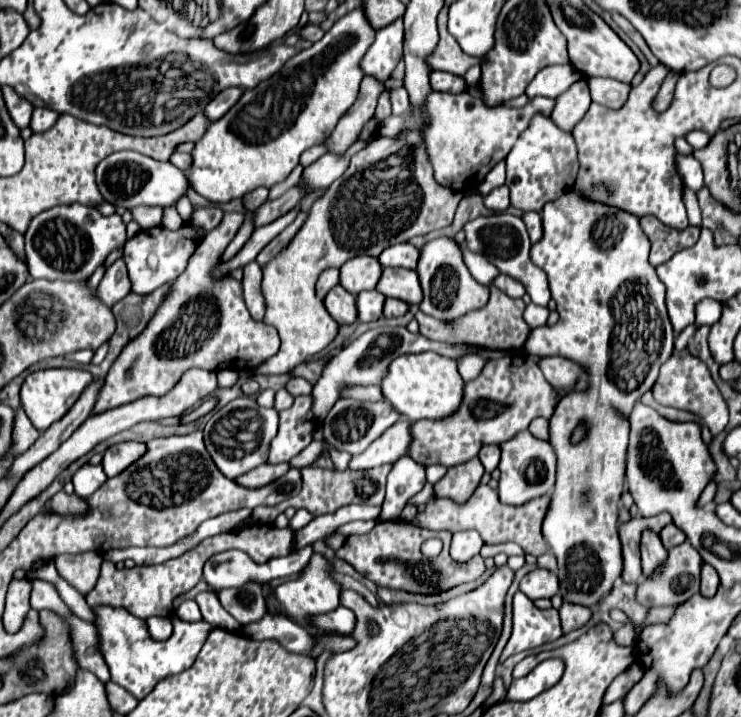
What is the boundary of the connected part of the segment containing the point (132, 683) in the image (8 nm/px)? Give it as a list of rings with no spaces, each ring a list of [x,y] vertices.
[[[92,606],[92,608],[94,608],[92,612],[94,612],[94,626],[98,630],[100,652],[110,668],[112,682],[124,686],[138,700],[150,694],[150,690],[162,678],[188,670],[188,666],[194,664],[196,654],[200,652],[202,644],[206,642],[212,630],[212,626],[204,620],[182,622],[180,618],[174,618],[174,634],[168,640],[154,640],[148,632],[146,620],[140,620],[128,614],[126,610],[114,606]]]

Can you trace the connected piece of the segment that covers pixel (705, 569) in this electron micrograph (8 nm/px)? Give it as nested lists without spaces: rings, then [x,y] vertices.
[[[702,564],[702,572],[700,572],[700,592],[702,596],[714,596],[714,590],[718,590],[718,574],[710,564]]]

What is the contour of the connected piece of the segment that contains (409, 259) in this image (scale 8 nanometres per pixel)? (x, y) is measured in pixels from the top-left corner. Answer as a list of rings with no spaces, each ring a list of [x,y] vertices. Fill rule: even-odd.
[[[404,242],[404,244],[394,244],[394,246],[386,248],[378,256],[378,262],[384,268],[386,266],[392,266],[392,268],[408,268],[408,270],[414,270],[418,258],[420,258],[420,250],[416,246],[412,246],[410,242]]]

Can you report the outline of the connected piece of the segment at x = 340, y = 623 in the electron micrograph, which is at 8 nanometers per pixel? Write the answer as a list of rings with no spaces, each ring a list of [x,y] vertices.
[[[338,606],[334,612],[336,612],[336,630],[340,634],[348,634],[354,628],[354,614],[350,614],[350,610],[346,610],[344,606]]]

